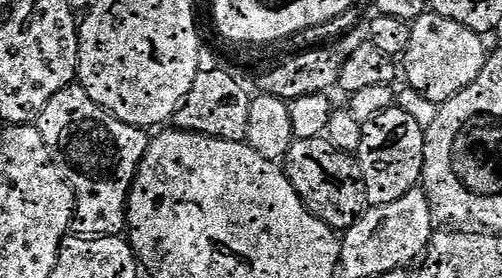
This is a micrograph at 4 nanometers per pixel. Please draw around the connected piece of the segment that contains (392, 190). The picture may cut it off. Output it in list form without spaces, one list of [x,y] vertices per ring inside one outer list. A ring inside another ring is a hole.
[[[392,106],[376,114],[372,120],[363,120],[361,124],[361,142],[357,153],[358,166],[364,174],[367,203],[370,207],[385,206],[396,202],[403,194],[413,190],[423,178],[423,159],[425,158],[424,125],[412,118],[405,108]]]

